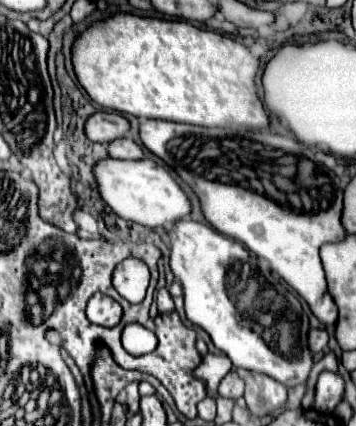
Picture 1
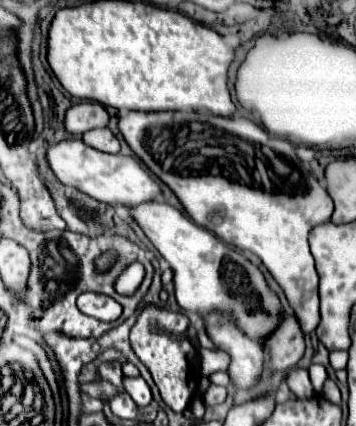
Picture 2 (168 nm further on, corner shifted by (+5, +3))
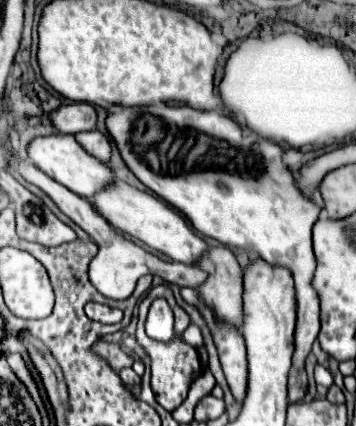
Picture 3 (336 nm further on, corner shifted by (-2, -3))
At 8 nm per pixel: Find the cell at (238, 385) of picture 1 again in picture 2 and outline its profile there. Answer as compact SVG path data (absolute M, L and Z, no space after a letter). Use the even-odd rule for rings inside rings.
M211 385L203 397L205 405L213 405L213 403L223 403L227 397L227 387L219 387L219 385Z

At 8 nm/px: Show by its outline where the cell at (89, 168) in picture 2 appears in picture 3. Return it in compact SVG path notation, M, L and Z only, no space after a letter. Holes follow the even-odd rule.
M44 135L44 137L36 137L28 143L28 157L30 161L44 171L48 177L56 179L58 183L62 183L64 187L68 187L70 191L78 193L80 197L90 199L96 191L100 191L104 185L108 185L108 181L114 179L112 171L106 167L106 163L100 163L98 159L92 159L92 155L88 155L74 139L74 135Z

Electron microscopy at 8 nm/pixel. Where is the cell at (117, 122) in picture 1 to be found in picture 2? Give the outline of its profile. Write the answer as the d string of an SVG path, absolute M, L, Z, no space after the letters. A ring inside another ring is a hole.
M79 103L73 105L65 115L65 127L69 133L87 133L97 127L107 127L111 115L99 103Z

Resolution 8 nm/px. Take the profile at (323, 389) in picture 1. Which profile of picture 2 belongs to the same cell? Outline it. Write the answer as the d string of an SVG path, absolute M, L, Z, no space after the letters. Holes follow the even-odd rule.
M311 365L309 367L309 375L311 375L311 383L313 383L313 387L315 387L315 391L317 393L321 393L321 389L323 389L323 383L325 383L325 379L327 379L327 371L325 371L325 367L323 365Z

